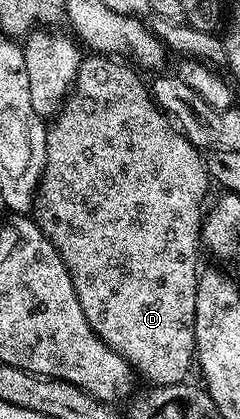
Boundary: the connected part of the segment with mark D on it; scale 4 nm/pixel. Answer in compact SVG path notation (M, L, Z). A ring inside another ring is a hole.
M92 53L81 58L80 68L76 74L75 84L60 108L58 114L51 120L46 141L46 165L44 176L40 179L38 192L38 222L45 237L56 246L56 252L62 257L66 269L72 278L74 293L78 293L78 301L82 305L82 313L86 313L86 321L90 329L110 349L117 351L148 385L168 387L171 383L185 382L188 370L193 370L196 353L196 338L194 337L194 317L196 316L196 281L198 266L196 262L202 255L202 210L204 194L210 188L208 164L201 148L193 145L175 126L171 119L156 106L152 92L147 82L143 83L137 72L127 62L117 61L112 57L101 57Z

